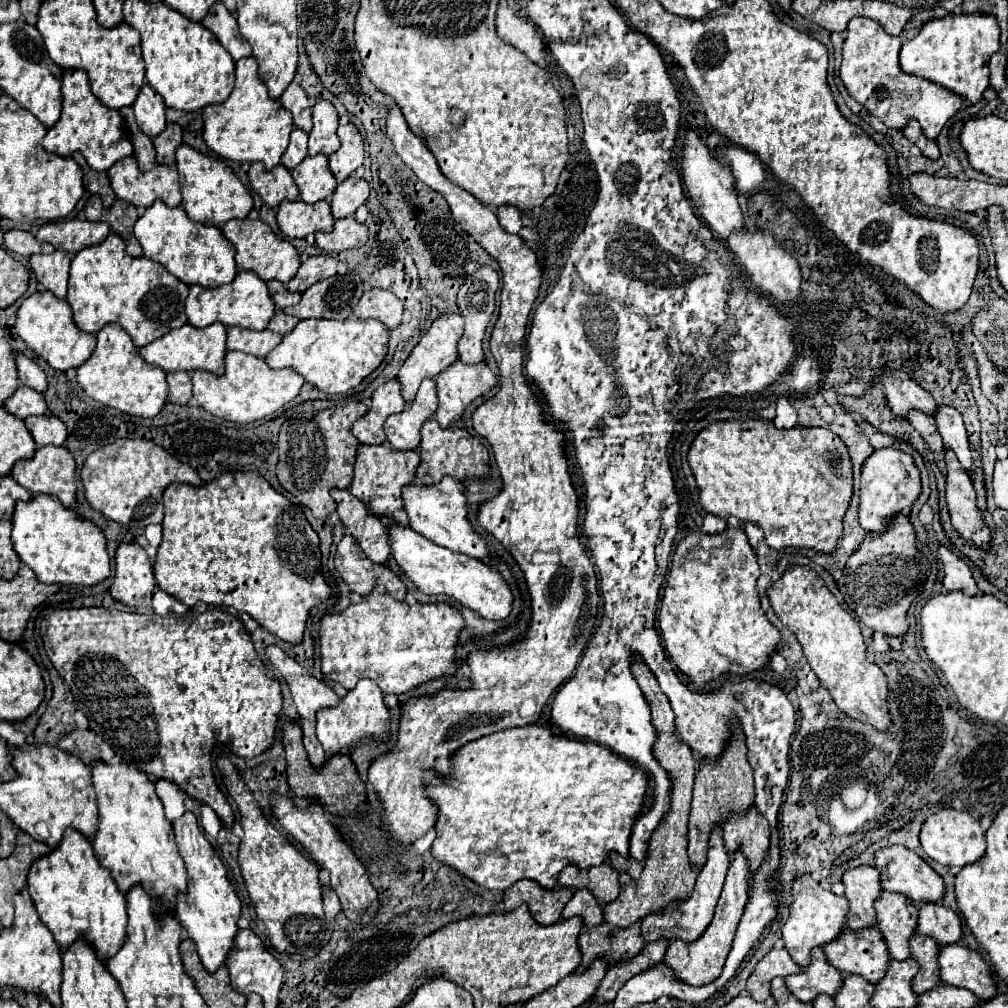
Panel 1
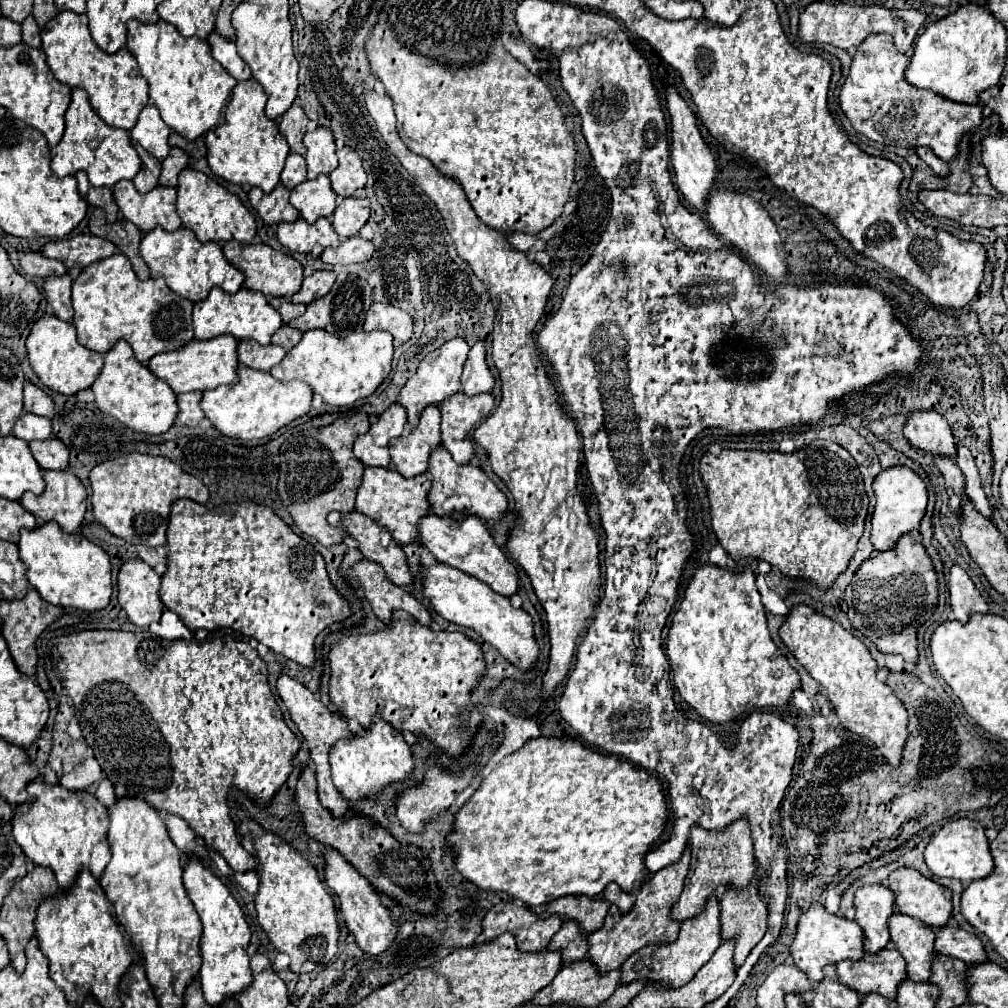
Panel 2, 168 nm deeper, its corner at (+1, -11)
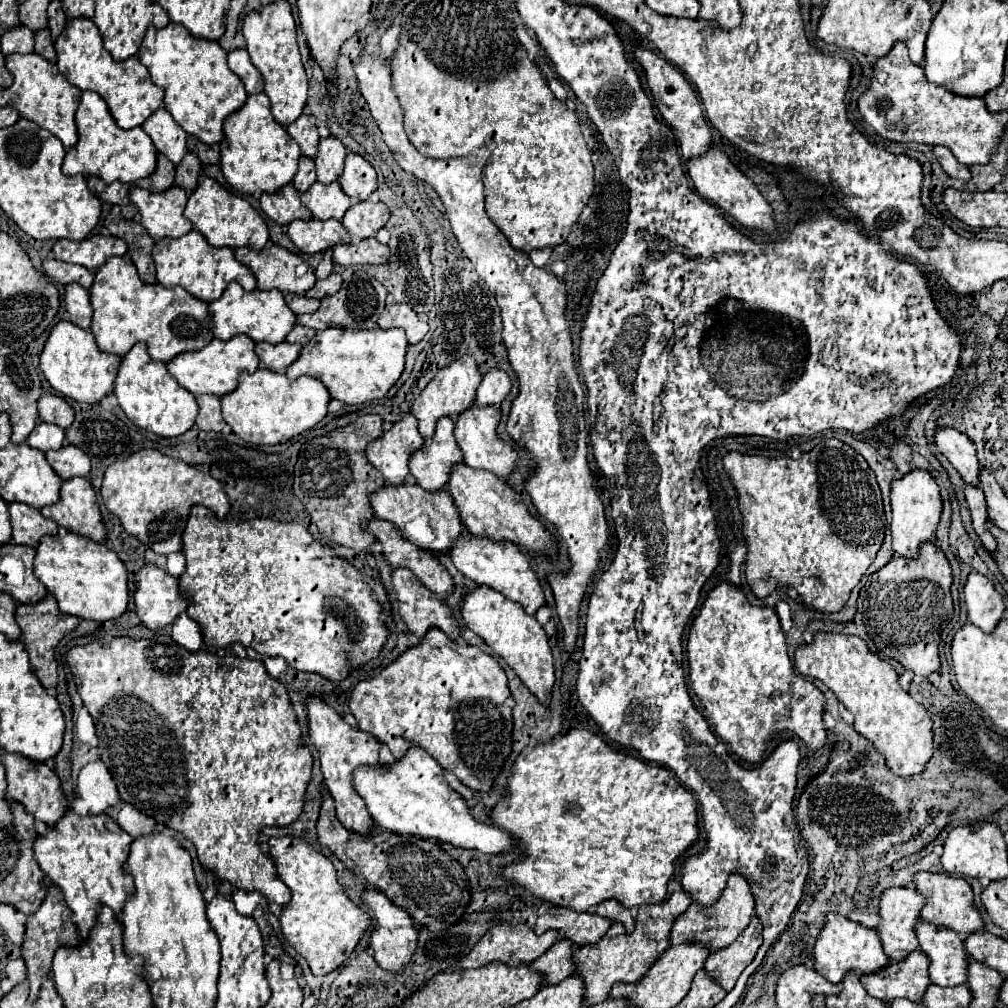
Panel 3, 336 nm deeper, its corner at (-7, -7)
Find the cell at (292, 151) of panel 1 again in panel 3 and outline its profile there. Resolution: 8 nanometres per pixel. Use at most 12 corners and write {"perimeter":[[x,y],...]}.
{"perimeter":[[300,157],[292,185],[304,193],[316,181],[314,161]]}

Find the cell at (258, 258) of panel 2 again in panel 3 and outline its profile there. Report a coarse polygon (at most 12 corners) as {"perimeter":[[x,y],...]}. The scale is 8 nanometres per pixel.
{"perimeter":[[280,245],[240,247],[258,289],[306,293],[314,269]]}

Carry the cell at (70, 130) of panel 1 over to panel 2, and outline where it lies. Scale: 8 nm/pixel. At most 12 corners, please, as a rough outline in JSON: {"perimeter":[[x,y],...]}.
{"perimeter":[[74,87],[66,131],[50,149],[58,177],[86,171],[94,187],[134,179],[126,129],[106,125]]}

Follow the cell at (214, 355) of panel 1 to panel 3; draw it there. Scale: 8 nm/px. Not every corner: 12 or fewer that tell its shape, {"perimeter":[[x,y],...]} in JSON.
{"perimeter":[[246,335],[214,339],[166,367],[194,395],[224,397],[260,359]]}

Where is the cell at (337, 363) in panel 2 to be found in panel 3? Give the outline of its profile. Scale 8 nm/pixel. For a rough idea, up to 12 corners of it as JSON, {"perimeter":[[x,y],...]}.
{"perimeter":[[328,327],[288,379],[362,405],[400,379],[402,329]]}

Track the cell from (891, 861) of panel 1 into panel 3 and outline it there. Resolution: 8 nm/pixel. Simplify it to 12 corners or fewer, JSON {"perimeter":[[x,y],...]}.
{"perimeter":[[916,873],[922,919],[956,933],[982,931],[962,877]]}

